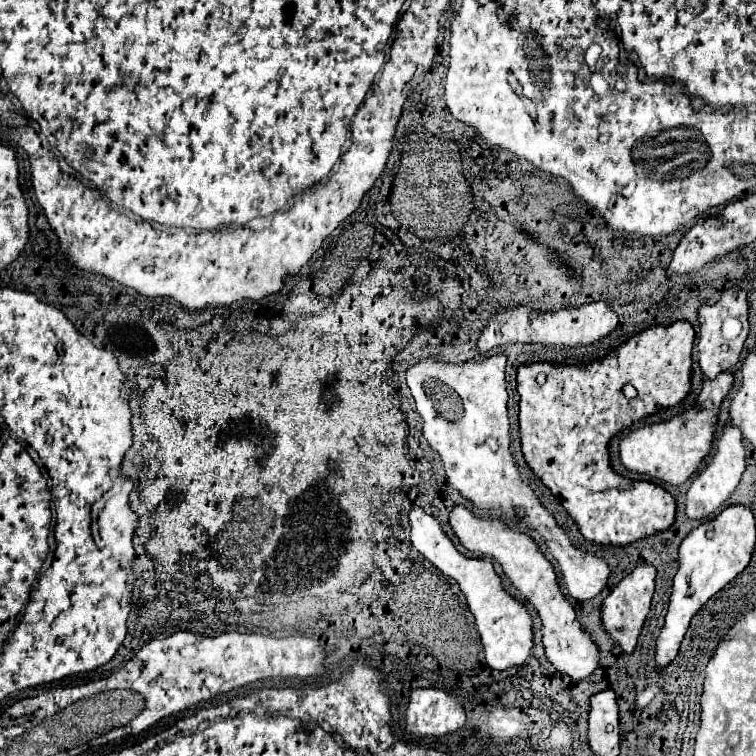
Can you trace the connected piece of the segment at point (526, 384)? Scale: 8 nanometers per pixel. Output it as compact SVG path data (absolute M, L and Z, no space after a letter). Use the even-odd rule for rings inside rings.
M688 322L648 328L632 336L618 350L588 366L552 366L528 364L518 370L520 394L520 438L522 452L530 470L554 494L566 500L564 508L578 526L578 532L594 544L626 546L636 540L666 532L676 520L676 500L662 486L644 480L628 480L610 466L610 440L630 428L634 422L678 406L692 388L692 344L694 330ZM632 384L638 390L634 400L622 394L622 386Z

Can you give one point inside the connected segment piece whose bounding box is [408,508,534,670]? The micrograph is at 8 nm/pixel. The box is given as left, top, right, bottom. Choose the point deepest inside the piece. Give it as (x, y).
(504, 624)

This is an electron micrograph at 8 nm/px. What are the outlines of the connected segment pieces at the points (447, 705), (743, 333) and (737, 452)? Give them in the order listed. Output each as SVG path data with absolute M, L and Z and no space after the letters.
M413 690L406 710L406 732L414 736L444 736L458 732L466 724L460 702L442 690Z
M738 287L726 289L722 298L712 306L702 306L698 312L700 338L698 338L698 362L706 378L714 378L720 372L734 372L736 362L744 350L744 340L748 338L748 304L746 292Z
M728 424L724 428L722 438L718 440L718 450L712 458L712 462L694 478L688 494L686 494L686 516L690 520L700 520L700 518L708 518L712 514L718 512L718 508L734 494L734 490L740 484L740 478L744 474L746 468L746 456L744 456L744 448L742 448L742 436L740 430L732 424Z

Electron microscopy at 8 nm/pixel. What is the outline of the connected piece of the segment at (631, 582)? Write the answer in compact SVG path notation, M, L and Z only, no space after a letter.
M638 566L602 602L602 626L610 634L610 638L622 648L624 654L630 654L634 650L642 624L648 616L654 594L654 578L656 578L654 566Z

